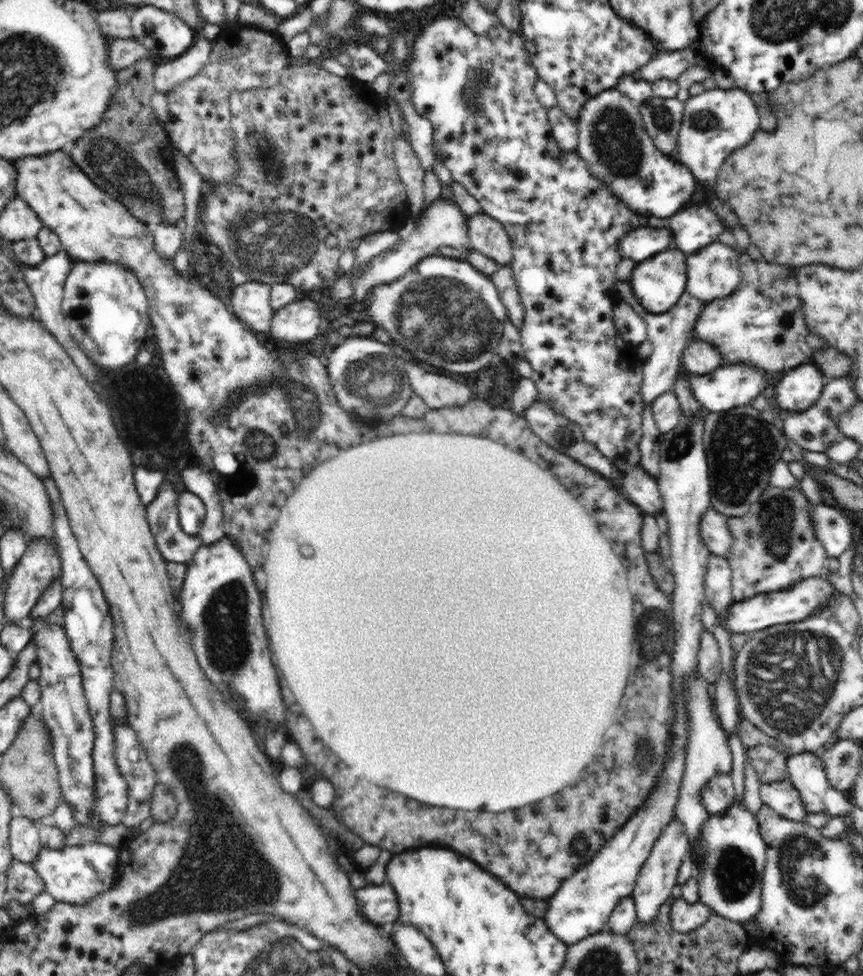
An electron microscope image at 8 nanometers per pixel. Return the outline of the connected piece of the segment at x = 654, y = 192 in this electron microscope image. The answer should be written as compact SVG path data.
M612 87L590 98L579 112L576 122L579 127L578 144L574 151L588 163L590 174L606 183L610 191L620 197L630 209L663 219L674 216L686 202L692 200L698 182L686 165L666 156L655 147L650 135L644 129L641 103L636 103Z

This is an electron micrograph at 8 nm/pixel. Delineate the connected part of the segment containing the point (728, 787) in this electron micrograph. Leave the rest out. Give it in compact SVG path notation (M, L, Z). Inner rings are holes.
M730 773L712 777L699 792L710 815L721 815L734 801L734 784Z

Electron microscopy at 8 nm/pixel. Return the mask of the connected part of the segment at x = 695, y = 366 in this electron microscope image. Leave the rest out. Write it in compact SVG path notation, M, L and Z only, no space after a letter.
M692 338L682 352L681 364L688 374L705 375L722 366L720 351L702 339Z

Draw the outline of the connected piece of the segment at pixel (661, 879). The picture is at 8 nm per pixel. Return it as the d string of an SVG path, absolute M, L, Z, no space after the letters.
M674 818L662 829L660 836L653 844L631 894L636 907L636 918L642 925L649 923L658 914L660 906L670 898L672 888L677 884L676 877L682 864L682 857L689 849L690 843L686 829L682 825L682 821Z

